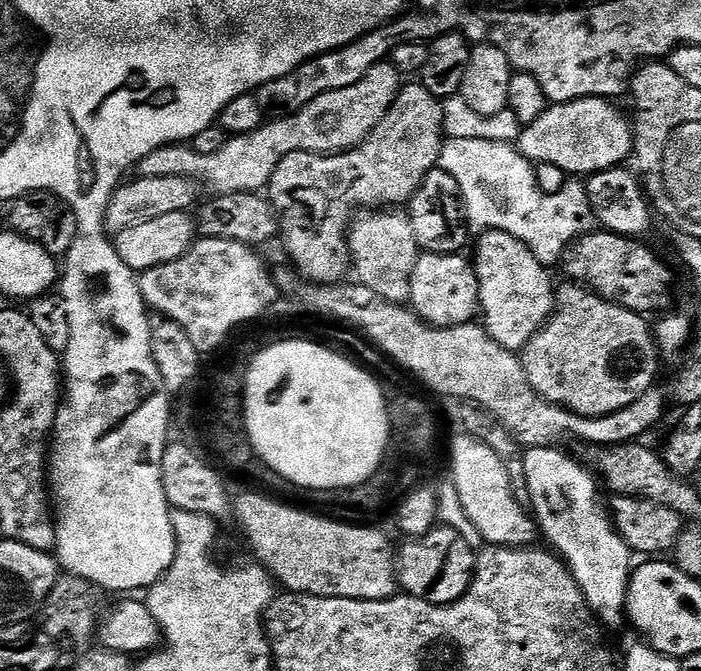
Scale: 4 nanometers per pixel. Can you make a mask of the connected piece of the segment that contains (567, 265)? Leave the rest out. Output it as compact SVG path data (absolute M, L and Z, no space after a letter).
M593 230L568 245L562 259L562 268L568 271L567 279L571 283L587 288L595 296L601 296L607 304L617 304L641 314L660 314L669 307L667 304L672 300L672 276L668 273L667 266L646 245L640 243L644 242L631 236L619 236L618 233L607 230Z

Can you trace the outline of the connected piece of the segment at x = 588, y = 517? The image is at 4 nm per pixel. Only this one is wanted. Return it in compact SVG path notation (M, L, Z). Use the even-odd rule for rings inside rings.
M553 446L530 448L523 453L526 486L532 503L530 512L539 535L553 544L555 555L567 564L601 625L616 628L626 620L624 596L634 567L634 553L617 534L605 505L604 508L600 505L601 489L596 477L577 457L576 461L560 451L564 450Z

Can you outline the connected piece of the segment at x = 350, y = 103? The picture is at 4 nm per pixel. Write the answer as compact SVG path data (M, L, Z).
M385 62L378 66L366 70L366 74L362 78L358 78L358 82L354 82L354 86L342 86L342 90L330 90L326 94L318 94L318 98L314 98L314 102L306 102L306 106L302 106L302 110L297 112L289 112L281 115L279 118L269 119L261 124L258 130L254 130L250 134L242 134L241 136L233 136L228 139L226 146L222 146L222 150L218 150L218 154L198 154L190 146L184 144L168 144L165 148L154 150L154 154L146 154L146 158L142 158L138 165L140 176L146 178L190 178L191 180L202 182L205 189L209 188L209 193L225 196L226 194L234 194L235 192L260 192L267 189L270 178L274 174L274 170L278 170L278 162L282 162L282 158L286 158L295 152L319 152L321 154L331 154L333 152L349 152L352 148L356 148L367 136L374 130L374 126L378 126L378 122L382 122L382 118L386 118L386 114L394 106L394 102L400 96L402 87L402 77L400 71L394 67L391 62Z

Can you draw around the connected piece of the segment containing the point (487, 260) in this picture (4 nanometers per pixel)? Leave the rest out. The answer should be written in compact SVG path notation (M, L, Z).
M484 230L476 240L474 267L478 274L478 294L482 327L506 350L519 353L530 338L548 321L556 305L554 283L549 269L514 234L502 230Z

